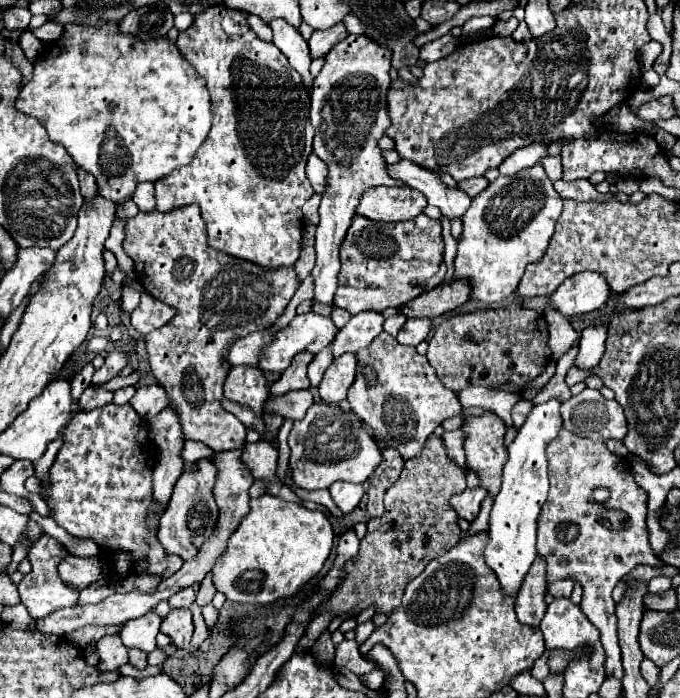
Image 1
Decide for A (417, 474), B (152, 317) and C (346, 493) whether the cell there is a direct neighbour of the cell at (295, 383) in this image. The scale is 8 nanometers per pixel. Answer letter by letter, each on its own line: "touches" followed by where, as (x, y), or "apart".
A: apart
B: apart
C: apart

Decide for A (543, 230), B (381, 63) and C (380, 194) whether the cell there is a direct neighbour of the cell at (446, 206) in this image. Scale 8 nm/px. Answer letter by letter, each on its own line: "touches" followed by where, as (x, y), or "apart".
A: touches (467, 209)
B: touches (392, 176)
C: touches (418, 191)

